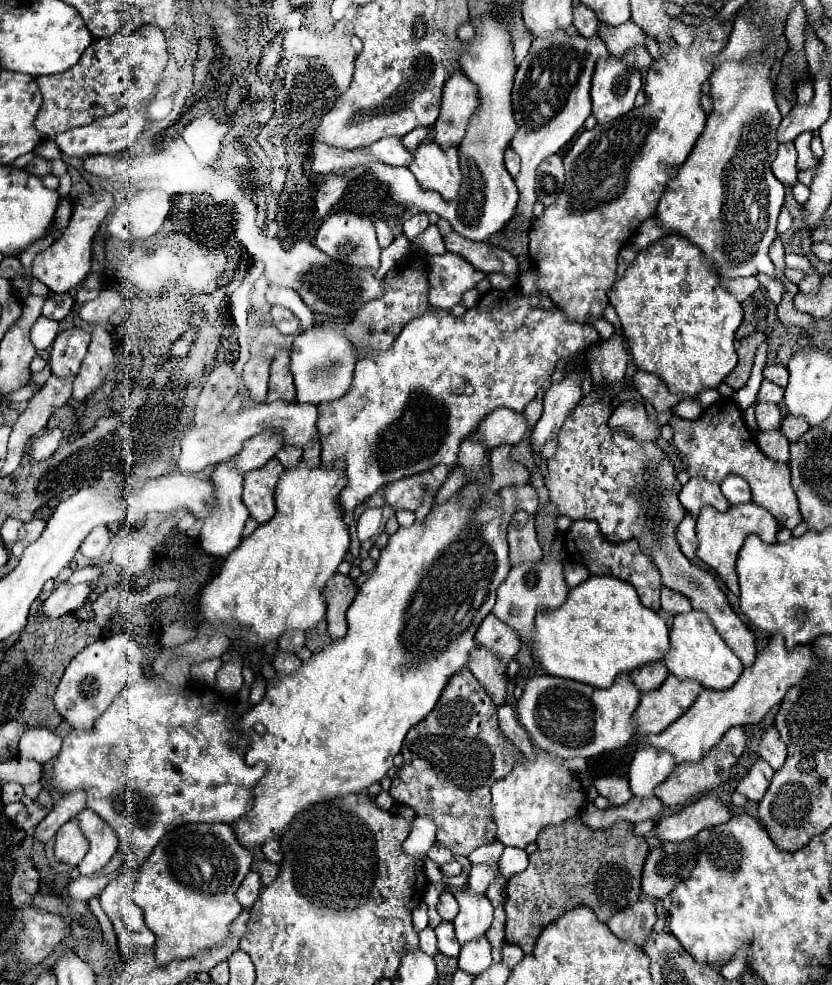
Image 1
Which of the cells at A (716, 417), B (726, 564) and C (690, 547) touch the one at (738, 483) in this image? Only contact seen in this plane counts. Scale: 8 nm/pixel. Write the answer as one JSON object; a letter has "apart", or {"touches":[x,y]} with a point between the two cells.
{"A":{"touches":[743,479]},"B":{"touches":[741,503]},"C":"apart"}

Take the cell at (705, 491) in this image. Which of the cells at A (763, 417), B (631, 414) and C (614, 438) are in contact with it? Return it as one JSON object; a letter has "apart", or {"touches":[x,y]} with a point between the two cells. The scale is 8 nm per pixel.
{"A":"apart","B":"apart","C":{"touches":[680,501]}}

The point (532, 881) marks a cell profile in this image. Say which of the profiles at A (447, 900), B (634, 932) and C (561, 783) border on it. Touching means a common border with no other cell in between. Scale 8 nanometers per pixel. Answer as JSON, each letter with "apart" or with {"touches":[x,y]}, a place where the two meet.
{"A":"apart","B":{"touches":[623,908]},"C":{"touches":[554,824]}}

